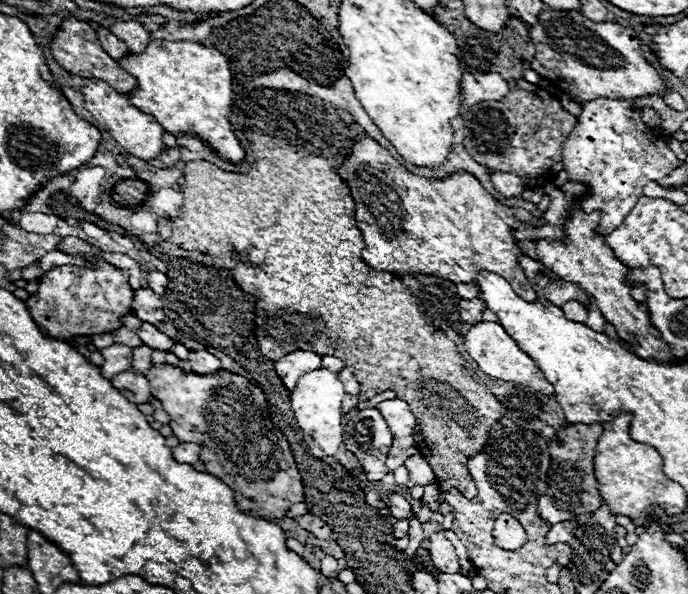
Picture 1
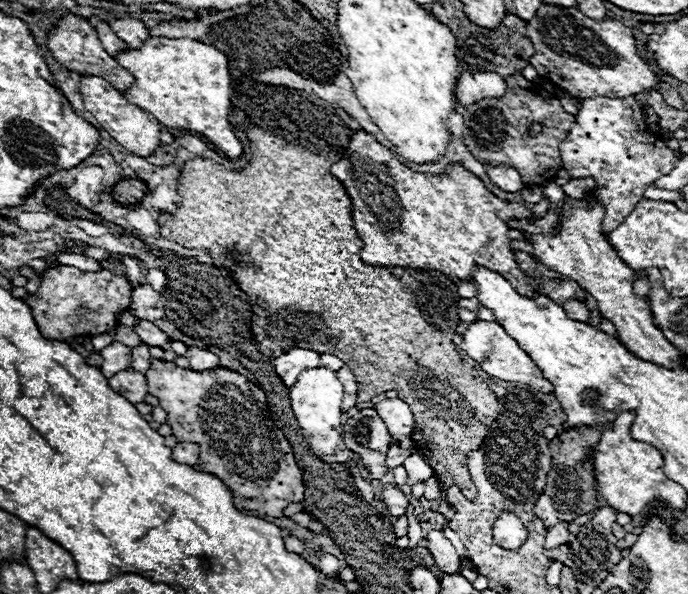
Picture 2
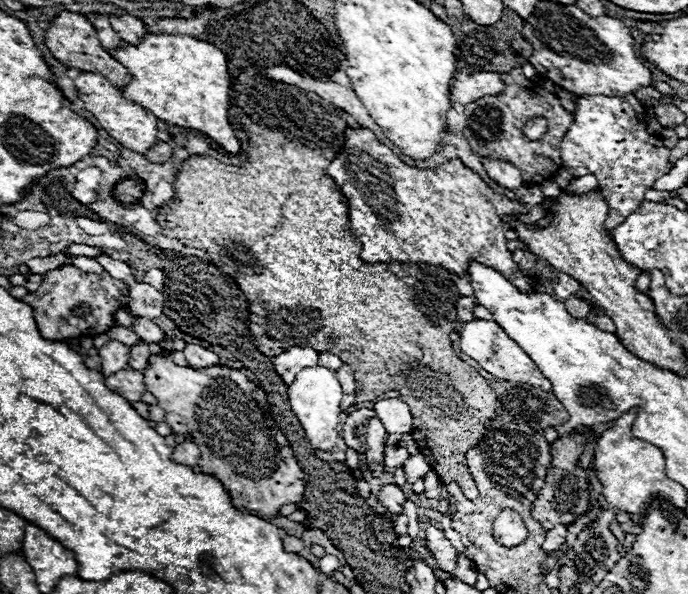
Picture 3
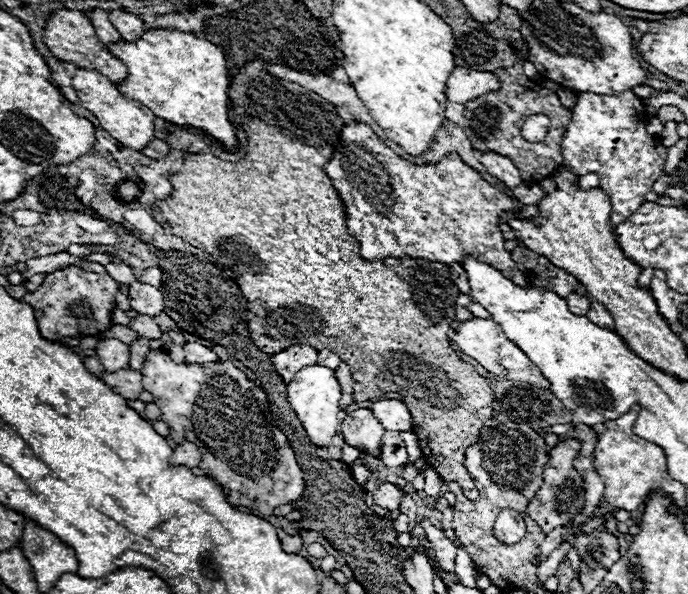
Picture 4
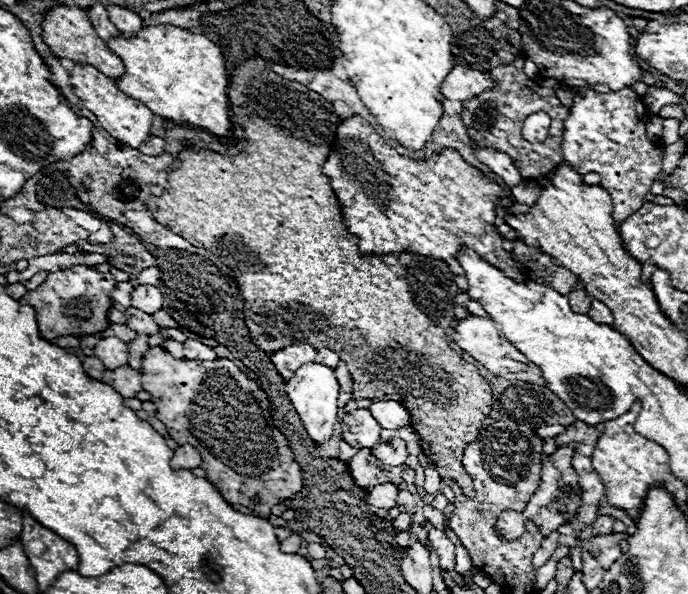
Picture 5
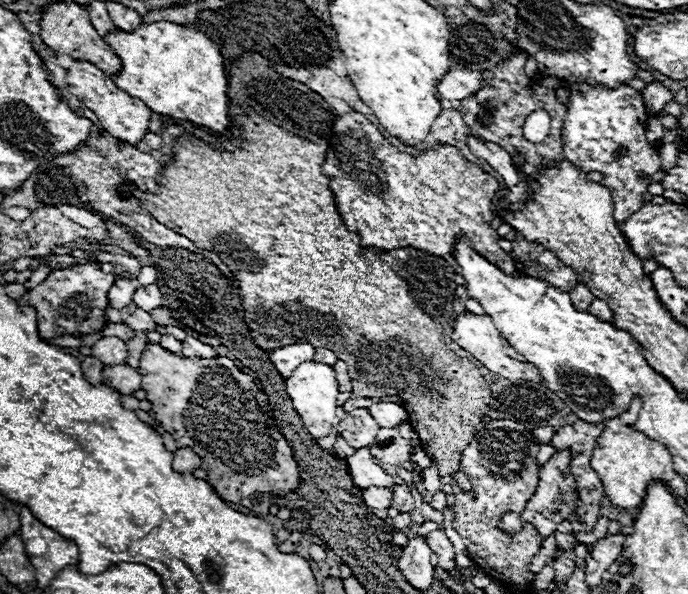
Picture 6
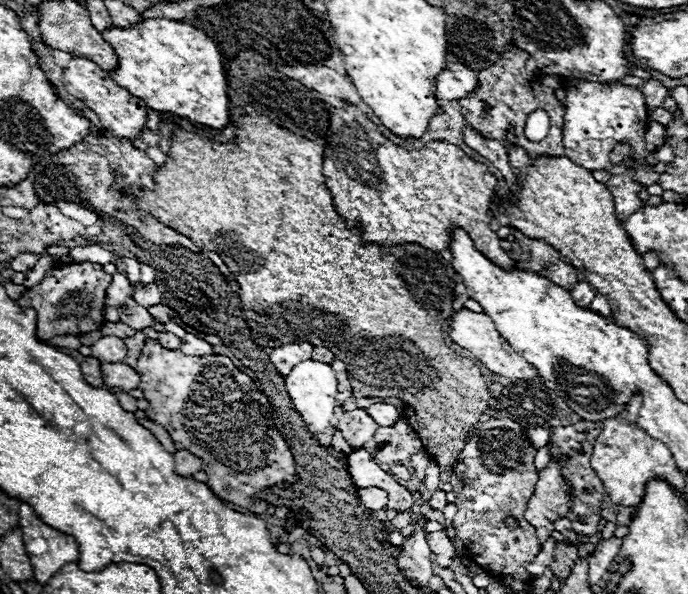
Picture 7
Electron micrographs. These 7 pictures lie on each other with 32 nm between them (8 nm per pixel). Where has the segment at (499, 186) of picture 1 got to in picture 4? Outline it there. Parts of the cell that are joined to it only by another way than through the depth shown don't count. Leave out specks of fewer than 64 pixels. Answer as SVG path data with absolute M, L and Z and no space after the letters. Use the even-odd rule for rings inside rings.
M480 152L478 160L486 166L486 170L492 176L502 180L508 188L516 188L518 184L522 184L522 176L520 176L518 168L512 164L510 158L496 154L496 152Z

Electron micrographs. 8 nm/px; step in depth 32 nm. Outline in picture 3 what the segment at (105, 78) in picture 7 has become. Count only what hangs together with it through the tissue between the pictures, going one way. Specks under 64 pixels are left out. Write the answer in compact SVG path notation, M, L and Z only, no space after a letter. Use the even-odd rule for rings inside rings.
M78 72L74 84L76 84L80 100L84 102L84 108L88 112L92 112L98 118L100 126L112 138L116 138L124 148L140 152L140 154L146 154L146 150L158 140L156 138L156 116L150 110L138 106L136 102L126 100L122 96L122 92L116 86L112 86L102 74L96 74L96 72Z

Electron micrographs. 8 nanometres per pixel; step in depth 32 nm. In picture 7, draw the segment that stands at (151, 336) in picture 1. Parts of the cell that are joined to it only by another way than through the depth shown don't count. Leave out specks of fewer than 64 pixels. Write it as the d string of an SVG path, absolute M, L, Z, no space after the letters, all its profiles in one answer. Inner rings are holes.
M132 296L126 300L124 306L118 308L118 314L120 314L120 320L126 322L134 330L142 330L144 326L152 326L152 318L150 318L148 310L142 308Z

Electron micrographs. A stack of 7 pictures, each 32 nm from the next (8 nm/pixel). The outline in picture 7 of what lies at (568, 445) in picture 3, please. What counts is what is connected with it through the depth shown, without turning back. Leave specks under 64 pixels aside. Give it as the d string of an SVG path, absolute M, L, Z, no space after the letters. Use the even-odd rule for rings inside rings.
M550 462L538 478L534 498L528 502L524 518L536 528L540 544L544 544L554 532L554 520L566 516L570 510L568 504L568 484L560 476L560 462Z

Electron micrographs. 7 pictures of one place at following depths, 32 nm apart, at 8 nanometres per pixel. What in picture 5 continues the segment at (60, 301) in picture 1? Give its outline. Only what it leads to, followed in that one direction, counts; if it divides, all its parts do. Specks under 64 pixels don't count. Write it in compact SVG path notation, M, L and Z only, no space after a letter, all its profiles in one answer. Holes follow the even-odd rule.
M72 266L68 270L50 272L36 290L30 290L18 302L36 310L42 338L52 340L58 336L86 336L108 328L108 308L112 306L110 292L114 286L116 280L112 274L102 274L94 266Z

